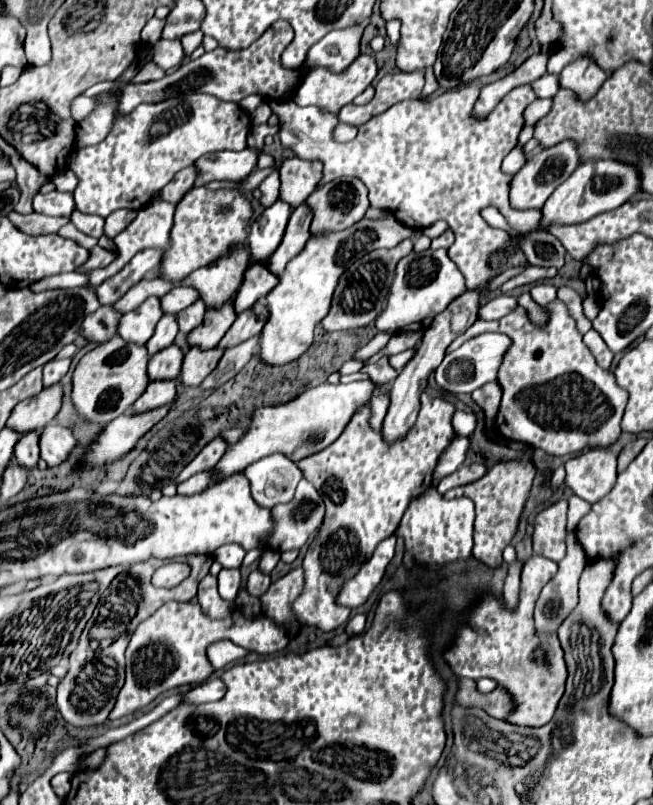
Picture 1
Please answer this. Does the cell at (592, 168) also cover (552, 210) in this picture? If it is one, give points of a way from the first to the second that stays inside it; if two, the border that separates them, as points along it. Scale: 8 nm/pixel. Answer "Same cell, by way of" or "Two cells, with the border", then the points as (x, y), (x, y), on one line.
Same cell, by way of (558, 200)

